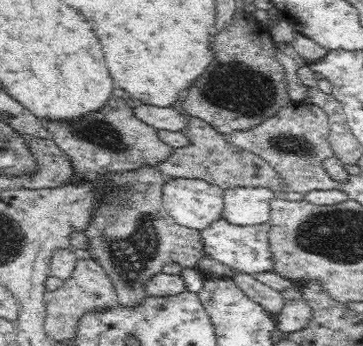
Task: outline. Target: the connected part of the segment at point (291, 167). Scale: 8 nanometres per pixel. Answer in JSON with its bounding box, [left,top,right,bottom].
[225,102,340,194]

